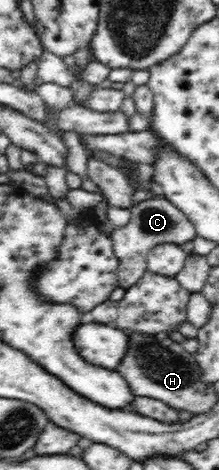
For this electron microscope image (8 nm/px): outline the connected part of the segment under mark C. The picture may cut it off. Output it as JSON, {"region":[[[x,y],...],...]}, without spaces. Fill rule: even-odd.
{"region":[[[163,196],[141,201],[133,205],[130,212],[129,222],[125,226],[113,229],[109,235],[113,253],[119,259],[119,266],[116,270],[117,280],[125,289],[137,284],[139,278],[145,274],[147,254],[154,246],[169,242],[181,245],[197,238],[193,223]]]}

